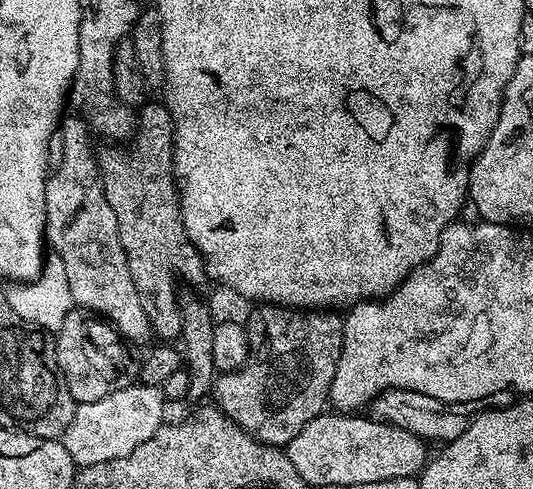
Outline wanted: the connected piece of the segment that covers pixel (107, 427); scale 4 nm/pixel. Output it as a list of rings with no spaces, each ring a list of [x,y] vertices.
[[[128,384],[101,400],[80,402],[65,432],[71,434],[71,450],[79,458],[91,458],[91,466],[128,455],[165,424],[165,404],[167,398],[160,387],[142,384]]]

